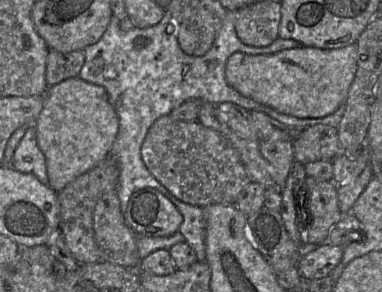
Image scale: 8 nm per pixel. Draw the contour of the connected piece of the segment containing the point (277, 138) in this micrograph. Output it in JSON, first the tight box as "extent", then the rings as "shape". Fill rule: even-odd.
{"extent":[259,130,295,192],"shape":[[[275,130],[269,139],[259,141],[259,150],[274,167],[277,189],[282,192],[295,161],[292,139],[282,130]]]}

